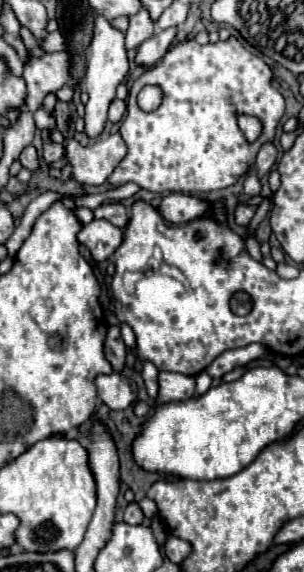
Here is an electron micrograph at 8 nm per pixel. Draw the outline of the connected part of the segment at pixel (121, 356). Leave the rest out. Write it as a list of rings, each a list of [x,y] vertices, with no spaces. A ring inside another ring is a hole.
[[[110,326],[104,340],[104,354],[116,372],[122,372],[122,368],[126,366],[126,346],[120,344],[124,344],[120,338],[120,328]]]

